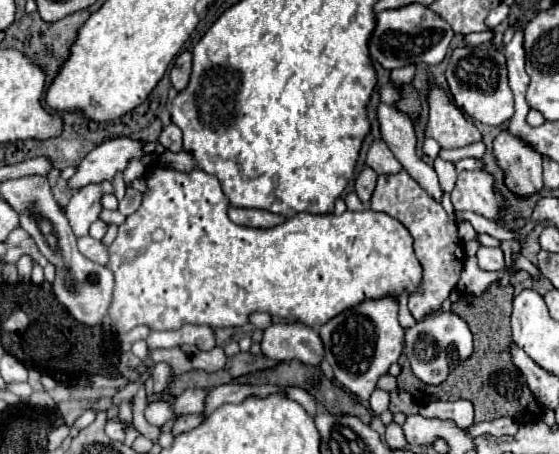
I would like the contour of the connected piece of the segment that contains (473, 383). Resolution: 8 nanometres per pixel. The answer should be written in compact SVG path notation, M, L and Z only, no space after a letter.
M494 283L490 289L486 289L482 295L470 295L462 293L460 301L452 305L452 313L460 315L470 331L474 333L474 351L460 367L452 369L452 375L436 387L420 383L416 375L412 375L412 369L406 363L406 355L400 357L402 373L398 377L398 385L420 403L428 405L432 401L456 401L456 399L468 399L472 401L476 409L476 423L488 421L488 419L498 419L498 417L510 417L516 423L530 423L542 417L542 407L534 399L532 391L524 383L524 375L520 375L520 369L512 363L512 333L510 333L510 311L512 311L512 299L514 299L514 289L512 285L508 287L498 287Z

